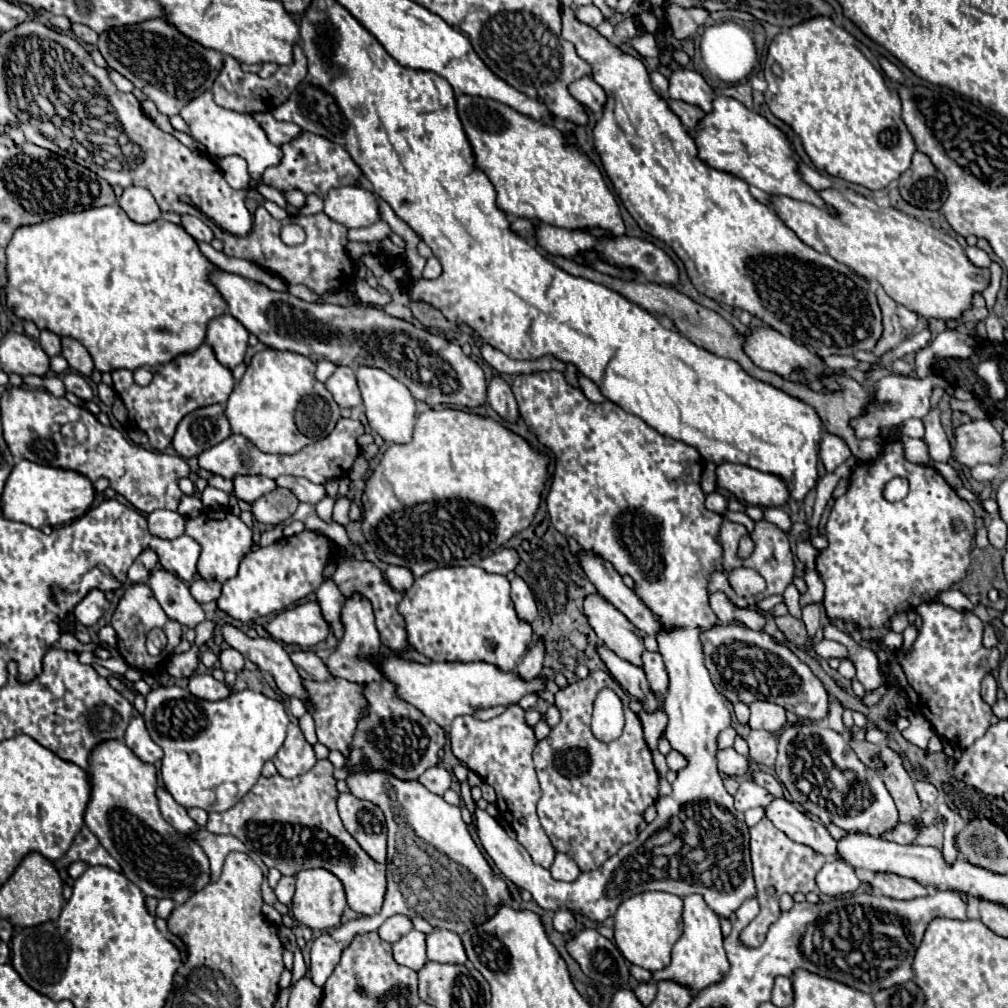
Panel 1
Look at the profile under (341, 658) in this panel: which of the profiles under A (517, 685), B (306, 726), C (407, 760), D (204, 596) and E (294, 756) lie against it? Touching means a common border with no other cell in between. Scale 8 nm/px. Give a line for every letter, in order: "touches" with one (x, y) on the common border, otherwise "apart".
A: touches (378, 670)
B: apart
C: touches (372, 681)
D: apart
E: apart

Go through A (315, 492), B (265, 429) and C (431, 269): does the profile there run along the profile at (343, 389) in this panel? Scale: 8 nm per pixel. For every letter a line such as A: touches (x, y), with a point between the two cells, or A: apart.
A: apart
B: touches (332, 396)
C: apart

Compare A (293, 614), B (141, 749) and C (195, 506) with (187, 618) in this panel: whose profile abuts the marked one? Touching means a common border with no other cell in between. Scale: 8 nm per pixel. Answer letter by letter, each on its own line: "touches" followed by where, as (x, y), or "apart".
A: apart
B: apart
C: apart

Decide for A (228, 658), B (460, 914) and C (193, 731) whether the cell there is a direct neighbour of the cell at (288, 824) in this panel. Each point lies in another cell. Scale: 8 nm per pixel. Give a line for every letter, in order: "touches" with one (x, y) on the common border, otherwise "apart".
A: apart
B: touches (383, 896)
C: touches (239, 800)

